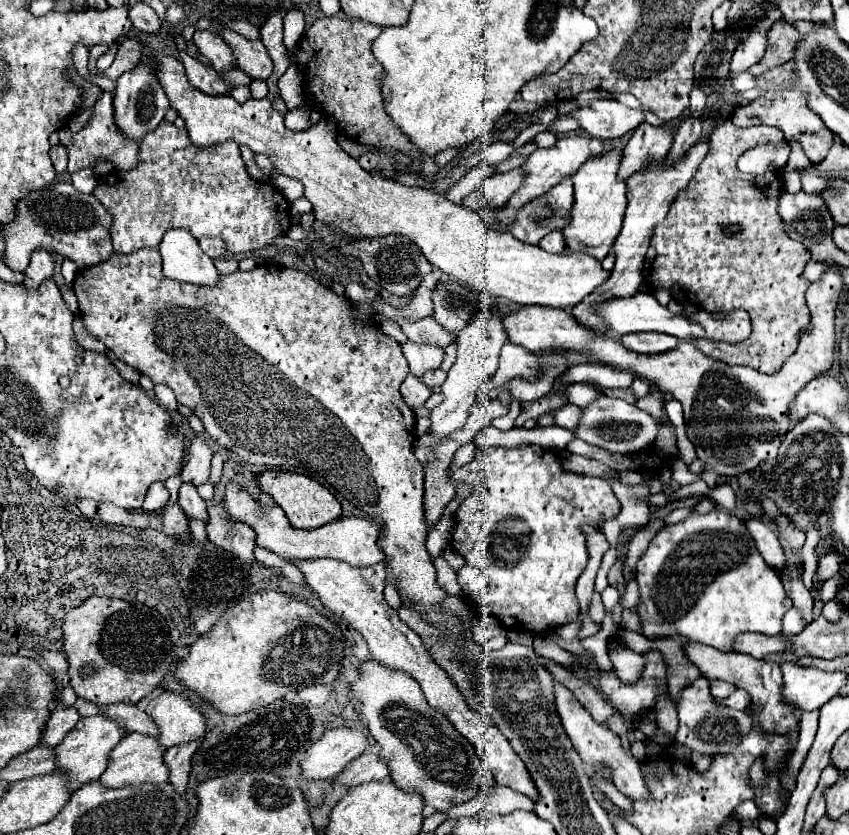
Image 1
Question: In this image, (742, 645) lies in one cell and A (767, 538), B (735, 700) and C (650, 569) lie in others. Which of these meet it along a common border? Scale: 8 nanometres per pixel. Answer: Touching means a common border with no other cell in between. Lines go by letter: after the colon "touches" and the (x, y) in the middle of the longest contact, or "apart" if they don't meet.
A: apart
B: apart
C: touches (752, 632)

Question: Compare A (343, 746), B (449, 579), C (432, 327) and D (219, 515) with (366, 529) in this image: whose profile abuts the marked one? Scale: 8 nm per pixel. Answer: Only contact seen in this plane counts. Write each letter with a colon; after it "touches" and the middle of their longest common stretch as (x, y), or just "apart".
A: apart
B: apart
C: apart
D: touches (241, 521)

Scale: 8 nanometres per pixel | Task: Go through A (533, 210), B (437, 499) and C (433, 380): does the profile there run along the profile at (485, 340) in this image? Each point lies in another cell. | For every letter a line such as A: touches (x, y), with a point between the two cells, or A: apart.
A: apart
B: touches (444, 436)
C: touches (444, 381)

